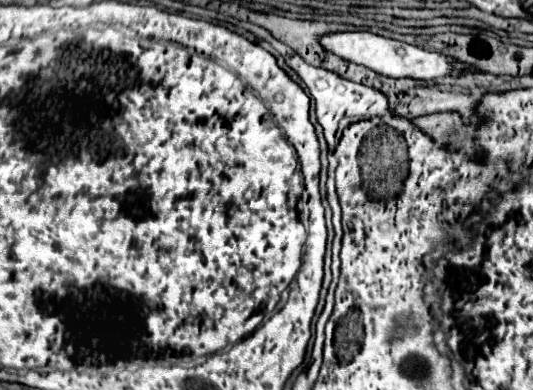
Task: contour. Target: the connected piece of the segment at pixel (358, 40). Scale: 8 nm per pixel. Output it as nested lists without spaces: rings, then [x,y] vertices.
[[[356,31],[356,33],[334,33],[334,35],[324,35],[322,39],[322,47],[346,61],[364,65],[376,73],[382,73],[386,77],[410,77],[410,79],[440,79],[440,77],[462,77],[468,73],[480,73],[480,69],[476,65],[464,63],[460,59],[454,59],[450,55],[444,53],[436,53],[436,51],[426,51],[420,49],[416,45],[408,45],[402,41],[394,41],[394,39],[386,39],[368,31]]]

